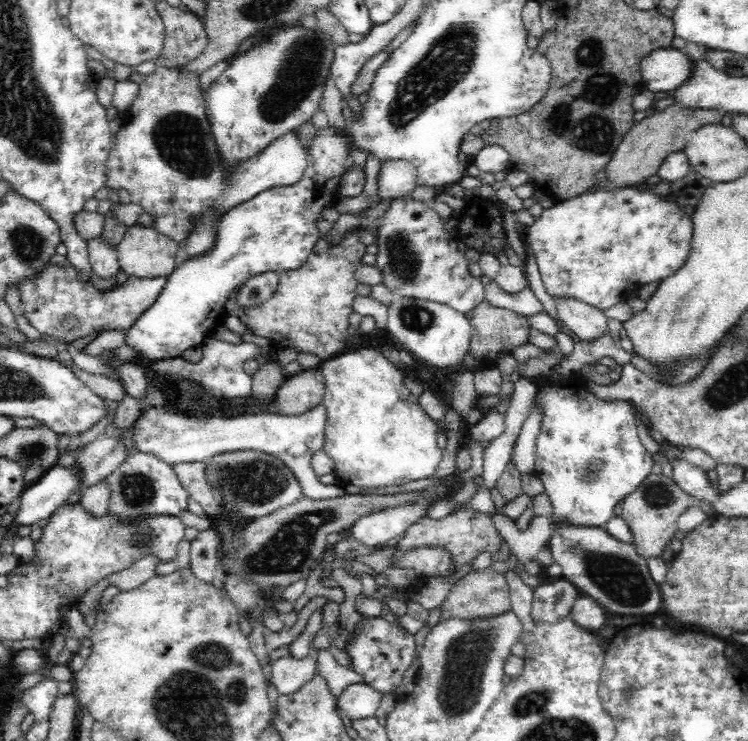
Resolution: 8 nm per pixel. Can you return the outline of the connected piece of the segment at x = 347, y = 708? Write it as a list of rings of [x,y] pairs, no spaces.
[[[365,682],[350,684],[340,695],[337,704],[351,720],[362,720],[370,718],[378,710],[382,695]]]

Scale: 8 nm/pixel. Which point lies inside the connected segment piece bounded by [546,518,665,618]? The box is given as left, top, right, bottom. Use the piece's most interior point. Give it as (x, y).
(611, 572)

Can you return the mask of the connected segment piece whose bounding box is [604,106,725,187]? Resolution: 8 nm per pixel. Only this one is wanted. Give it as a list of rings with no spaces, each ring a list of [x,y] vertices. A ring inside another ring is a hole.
[[[677,106],[657,112],[653,116],[644,117],[625,135],[622,143],[606,164],[604,172],[607,184],[612,184],[614,187],[628,187],[645,183],[647,178],[654,176],[659,171],[664,158],[670,152],[683,150],[690,136],[698,128],[720,123],[724,115],[725,112],[721,109],[696,108],[696,110],[689,110],[689,108]]]

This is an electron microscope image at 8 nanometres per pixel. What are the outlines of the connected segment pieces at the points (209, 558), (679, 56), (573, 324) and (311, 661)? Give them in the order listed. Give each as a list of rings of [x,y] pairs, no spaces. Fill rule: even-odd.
[[[214,529],[200,530],[191,541],[189,566],[192,573],[204,583],[211,583],[217,573],[220,540]]]
[[[681,49],[653,50],[640,66],[644,89],[654,93],[676,91],[691,78],[693,66],[694,61]]]
[[[572,297],[554,298],[559,320],[586,342],[596,342],[608,331],[604,311]]]
[[[314,652],[300,660],[289,655],[271,662],[273,686],[280,695],[298,692],[304,684],[312,682],[317,670]]]

